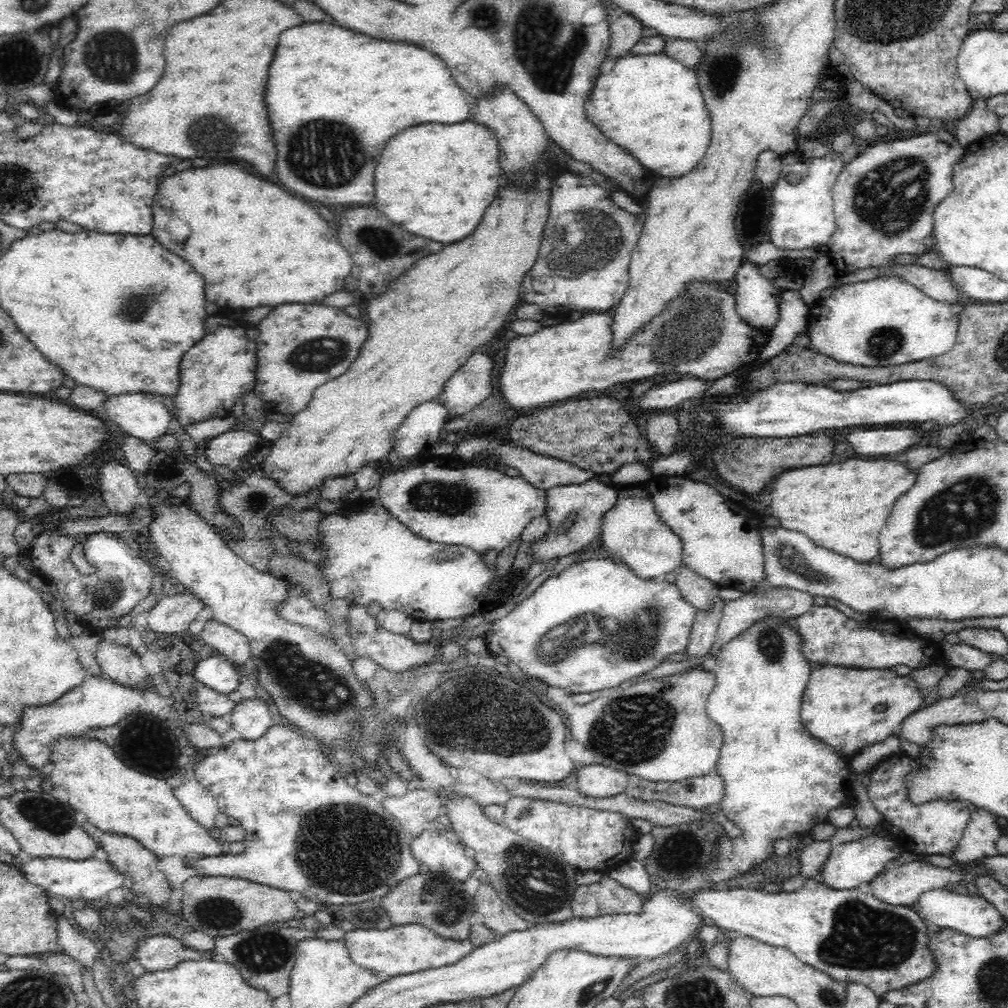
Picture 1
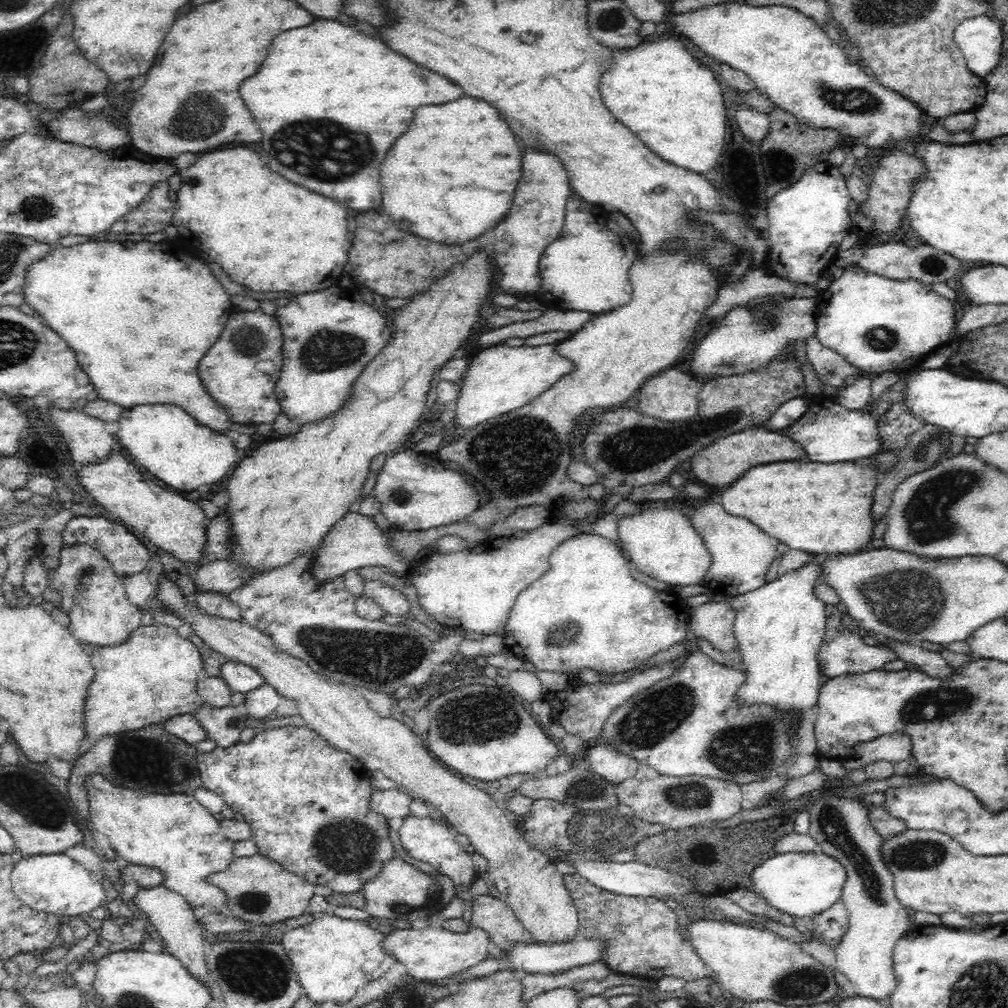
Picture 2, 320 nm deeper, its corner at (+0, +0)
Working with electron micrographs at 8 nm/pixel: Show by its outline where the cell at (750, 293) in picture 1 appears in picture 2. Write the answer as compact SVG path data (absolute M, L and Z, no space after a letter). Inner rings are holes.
M819 163L804 171L794 186L778 192L768 204L770 248L766 268L783 280L810 285L823 281L823 273L836 260L838 247L852 230L848 211L853 198L838 167Z

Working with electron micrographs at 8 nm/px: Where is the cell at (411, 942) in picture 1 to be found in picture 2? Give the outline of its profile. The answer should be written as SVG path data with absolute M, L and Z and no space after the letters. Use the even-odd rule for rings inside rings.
M418 925L412 929L396 929L386 935L380 943L381 947L398 962L406 965L409 976L418 980L441 982L453 977L458 971L469 969L487 958L489 934L481 928L468 925L466 932L450 932L444 928Z

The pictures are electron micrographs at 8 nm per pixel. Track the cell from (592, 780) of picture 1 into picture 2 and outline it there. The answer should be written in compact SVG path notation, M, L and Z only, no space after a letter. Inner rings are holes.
M600 742L586 748L586 760L590 769L616 785L636 776L640 763L635 758Z

